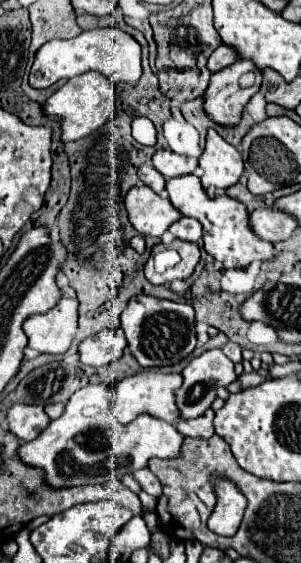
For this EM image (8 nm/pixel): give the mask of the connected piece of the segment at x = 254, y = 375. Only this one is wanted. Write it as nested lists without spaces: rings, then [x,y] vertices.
[[[251,371],[251,373],[243,373],[243,375],[239,375],[237,381],[241,383],[241,389],[249,389],[249,387],[255,387],[255,385],[263,383],[265,378],[259,375],[257,371]]]

